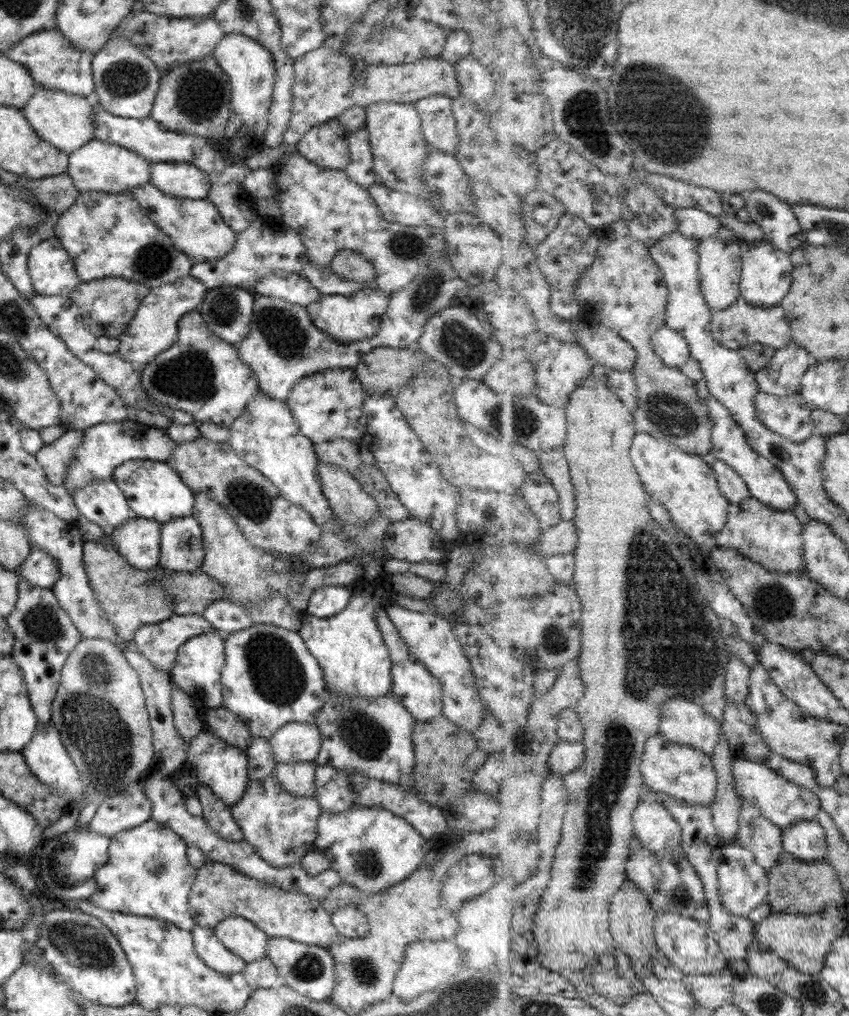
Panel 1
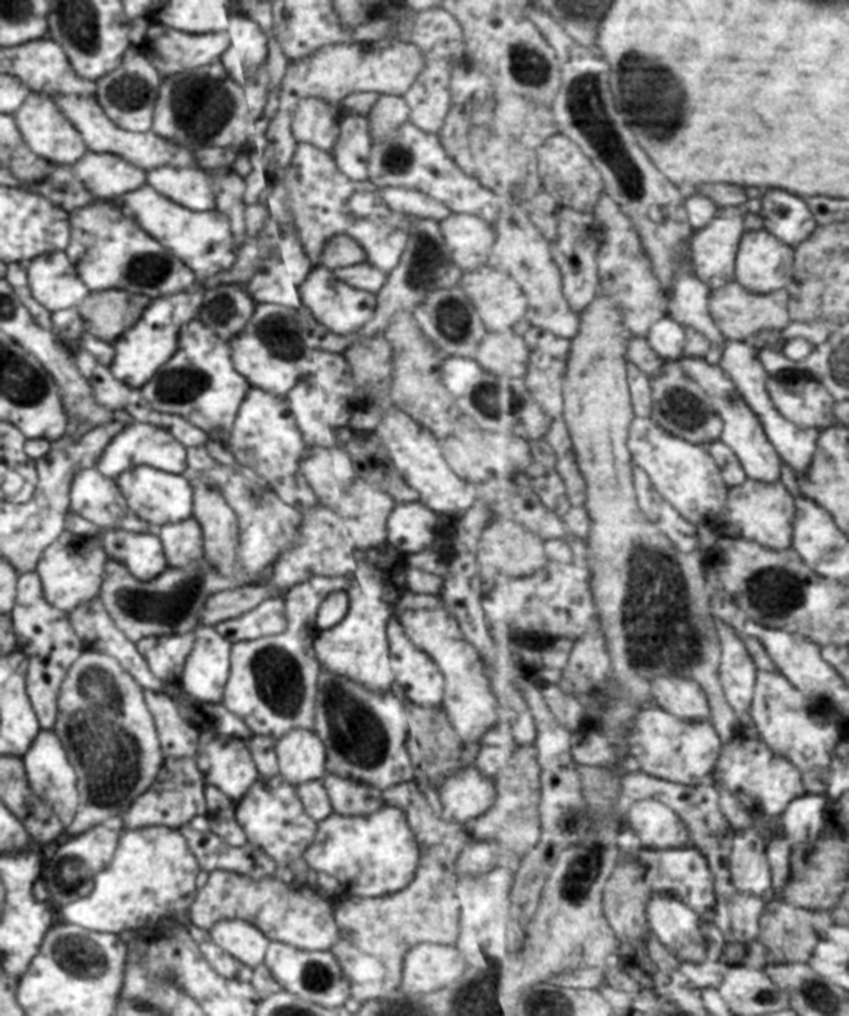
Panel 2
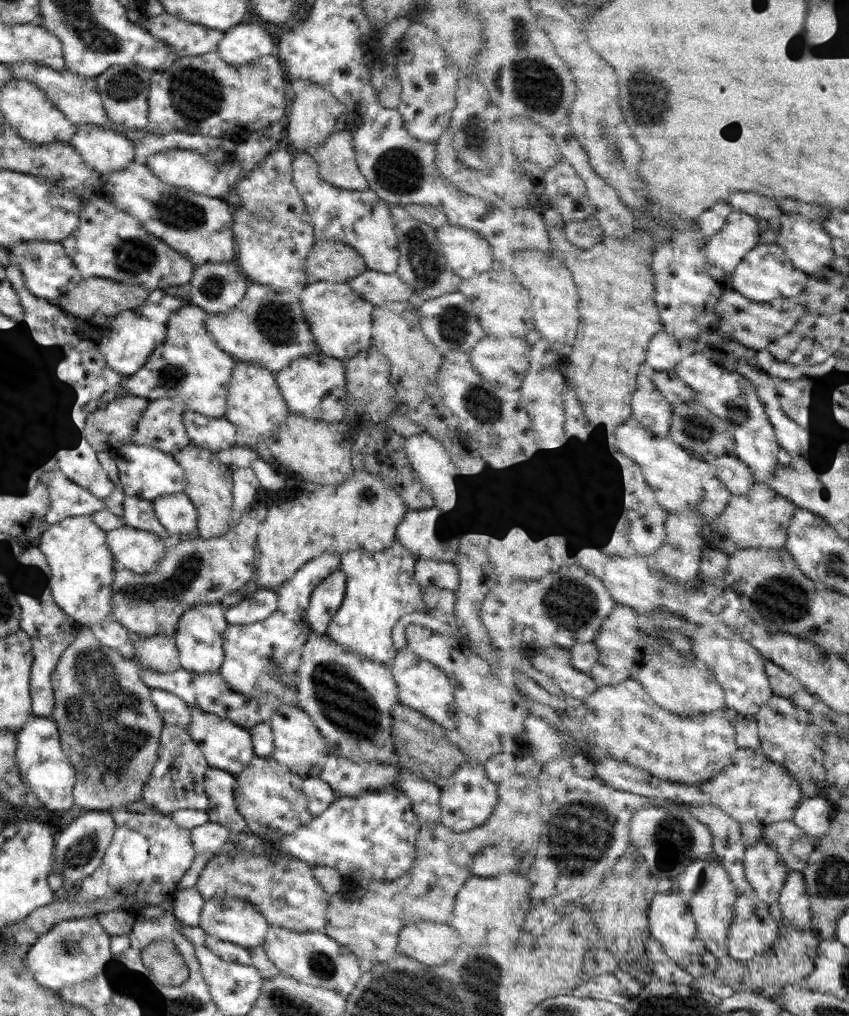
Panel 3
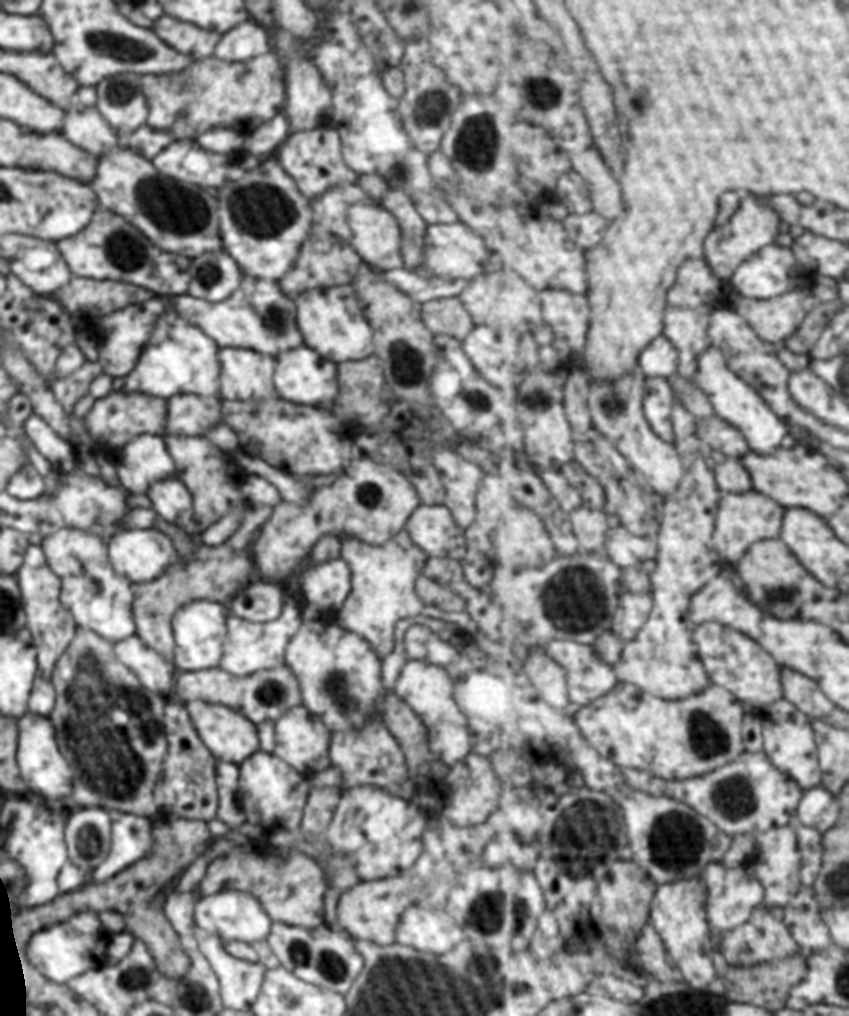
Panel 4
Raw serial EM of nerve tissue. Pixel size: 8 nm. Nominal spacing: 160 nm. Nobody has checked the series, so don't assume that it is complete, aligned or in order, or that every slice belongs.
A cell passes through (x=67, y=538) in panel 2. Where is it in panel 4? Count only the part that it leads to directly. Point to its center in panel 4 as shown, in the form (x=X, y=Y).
(x=99, y=600)

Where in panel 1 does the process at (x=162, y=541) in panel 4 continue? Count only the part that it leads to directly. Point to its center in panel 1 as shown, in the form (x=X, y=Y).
(x=137, y=543)

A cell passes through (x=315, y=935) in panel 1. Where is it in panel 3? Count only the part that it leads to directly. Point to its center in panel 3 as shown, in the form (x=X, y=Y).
(x=283, y=890)

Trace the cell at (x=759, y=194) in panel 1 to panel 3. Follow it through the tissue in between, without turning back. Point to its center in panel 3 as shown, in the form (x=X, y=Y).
(x=806, y=241)

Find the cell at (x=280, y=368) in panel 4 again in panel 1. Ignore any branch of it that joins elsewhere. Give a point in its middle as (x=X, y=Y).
(x=328, y=406)

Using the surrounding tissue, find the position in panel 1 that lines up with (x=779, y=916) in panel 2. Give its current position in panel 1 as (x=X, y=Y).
(x=782, y=928)

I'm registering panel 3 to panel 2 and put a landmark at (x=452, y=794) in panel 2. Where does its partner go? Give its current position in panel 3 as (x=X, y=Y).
(x=455, y=806)

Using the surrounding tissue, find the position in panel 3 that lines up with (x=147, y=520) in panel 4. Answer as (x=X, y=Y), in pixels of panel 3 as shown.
(x=147, y=520)

